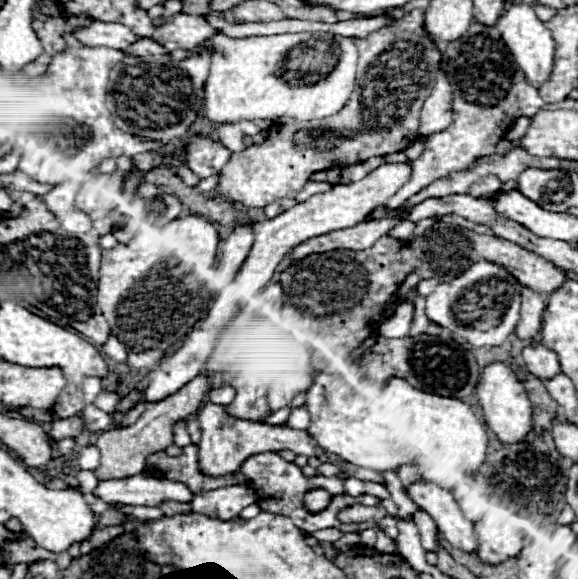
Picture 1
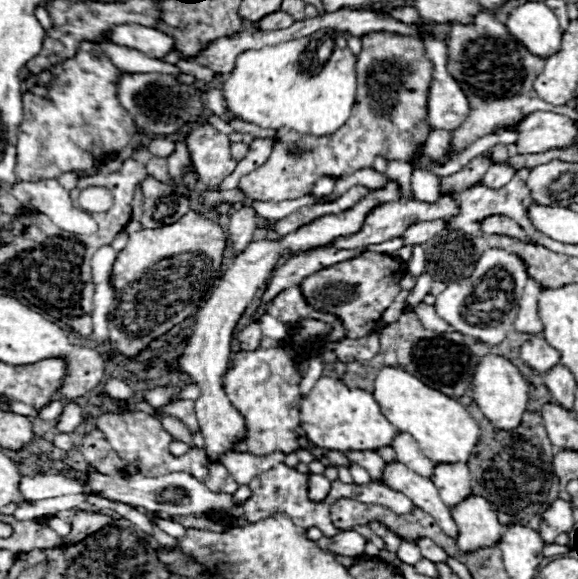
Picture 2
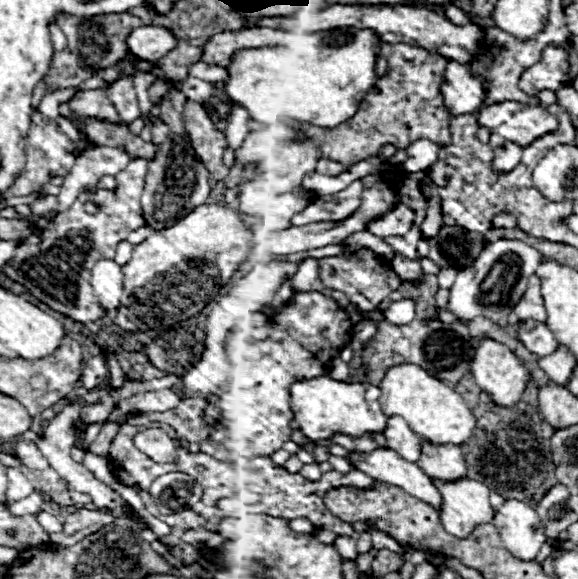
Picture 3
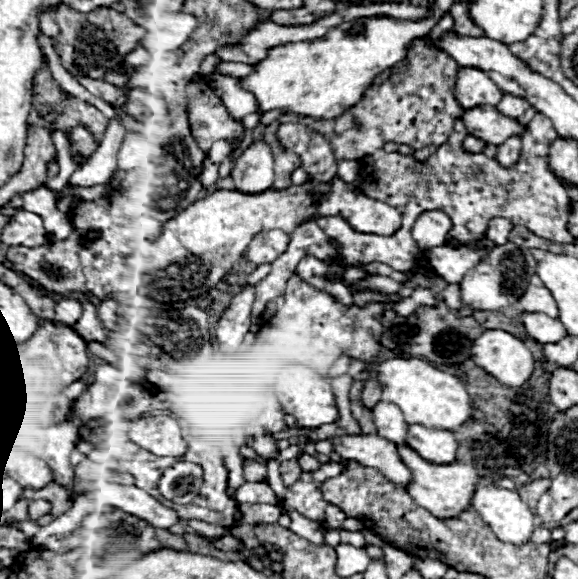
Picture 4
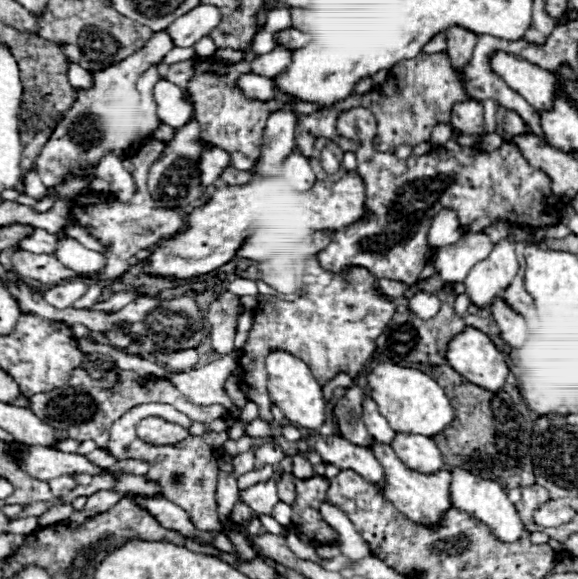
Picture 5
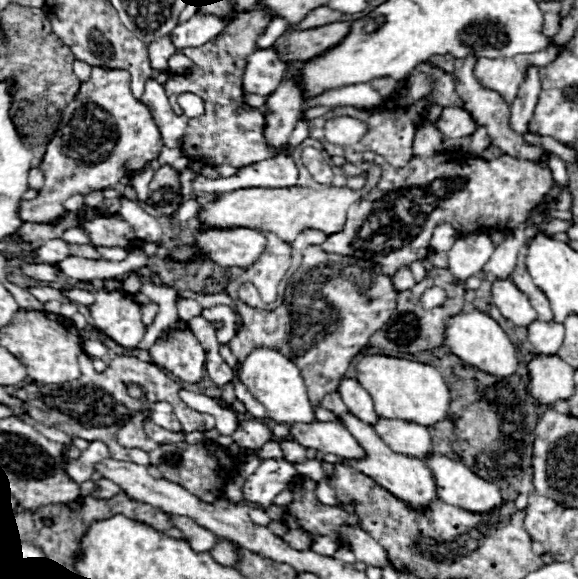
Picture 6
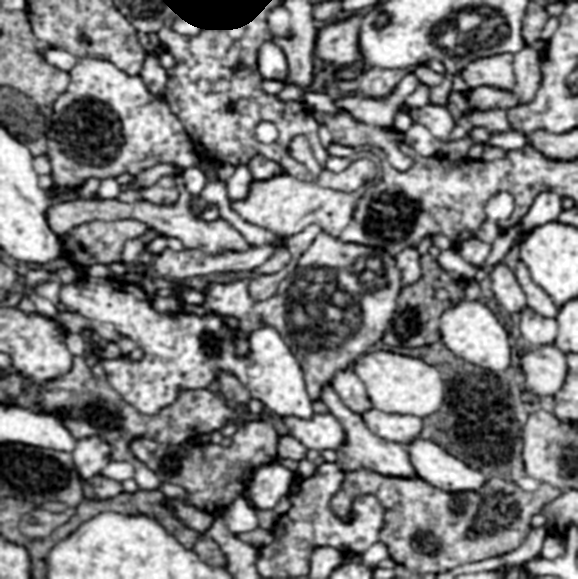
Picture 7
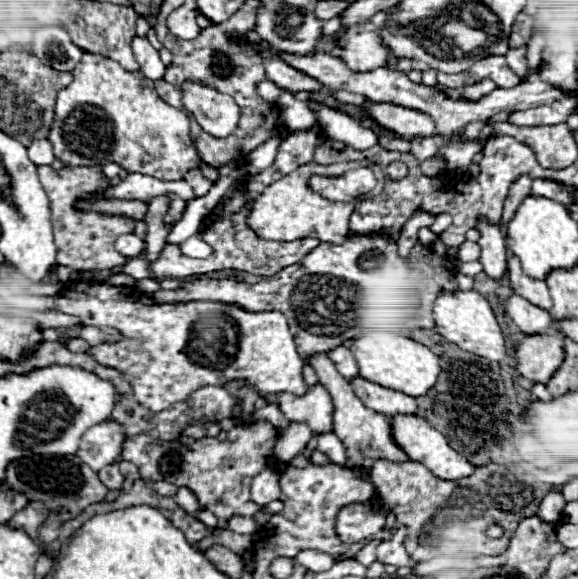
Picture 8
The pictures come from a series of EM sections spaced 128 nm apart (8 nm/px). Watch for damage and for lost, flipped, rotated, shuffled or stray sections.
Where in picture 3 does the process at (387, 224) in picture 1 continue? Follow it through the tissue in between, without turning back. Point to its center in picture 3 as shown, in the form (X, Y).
(272, 277)

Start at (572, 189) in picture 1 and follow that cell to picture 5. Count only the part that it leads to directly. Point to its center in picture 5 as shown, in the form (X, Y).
(565, 130)

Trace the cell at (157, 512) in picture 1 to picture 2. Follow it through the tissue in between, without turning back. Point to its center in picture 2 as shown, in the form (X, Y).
(175, 530)

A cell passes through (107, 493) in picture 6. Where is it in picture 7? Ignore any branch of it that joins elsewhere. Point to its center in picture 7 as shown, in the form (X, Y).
(105, 488)

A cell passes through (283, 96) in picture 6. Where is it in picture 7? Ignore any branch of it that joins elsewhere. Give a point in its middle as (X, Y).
(292, 25)

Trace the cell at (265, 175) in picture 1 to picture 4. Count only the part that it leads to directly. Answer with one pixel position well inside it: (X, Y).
(417, 105)

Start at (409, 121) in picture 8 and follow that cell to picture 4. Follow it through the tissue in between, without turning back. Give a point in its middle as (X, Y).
(489, 125)

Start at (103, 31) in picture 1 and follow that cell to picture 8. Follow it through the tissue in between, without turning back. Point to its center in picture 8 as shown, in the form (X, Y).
(218, 5)

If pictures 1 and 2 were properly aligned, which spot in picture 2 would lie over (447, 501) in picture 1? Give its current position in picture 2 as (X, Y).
(441, 500)

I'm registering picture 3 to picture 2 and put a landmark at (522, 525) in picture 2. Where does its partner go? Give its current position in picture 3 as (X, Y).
(530, 517)

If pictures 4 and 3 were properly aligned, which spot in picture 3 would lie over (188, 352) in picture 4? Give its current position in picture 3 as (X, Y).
(185, 360)

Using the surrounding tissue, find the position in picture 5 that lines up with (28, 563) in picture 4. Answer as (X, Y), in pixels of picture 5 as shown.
(38, 547)

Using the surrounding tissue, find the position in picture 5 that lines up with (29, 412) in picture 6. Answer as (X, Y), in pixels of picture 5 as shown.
(18, 420)

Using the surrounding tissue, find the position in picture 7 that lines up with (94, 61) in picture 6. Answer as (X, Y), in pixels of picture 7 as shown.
(83, 58)

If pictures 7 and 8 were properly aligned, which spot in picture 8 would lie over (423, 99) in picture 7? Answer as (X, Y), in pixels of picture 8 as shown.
(422, 102)

